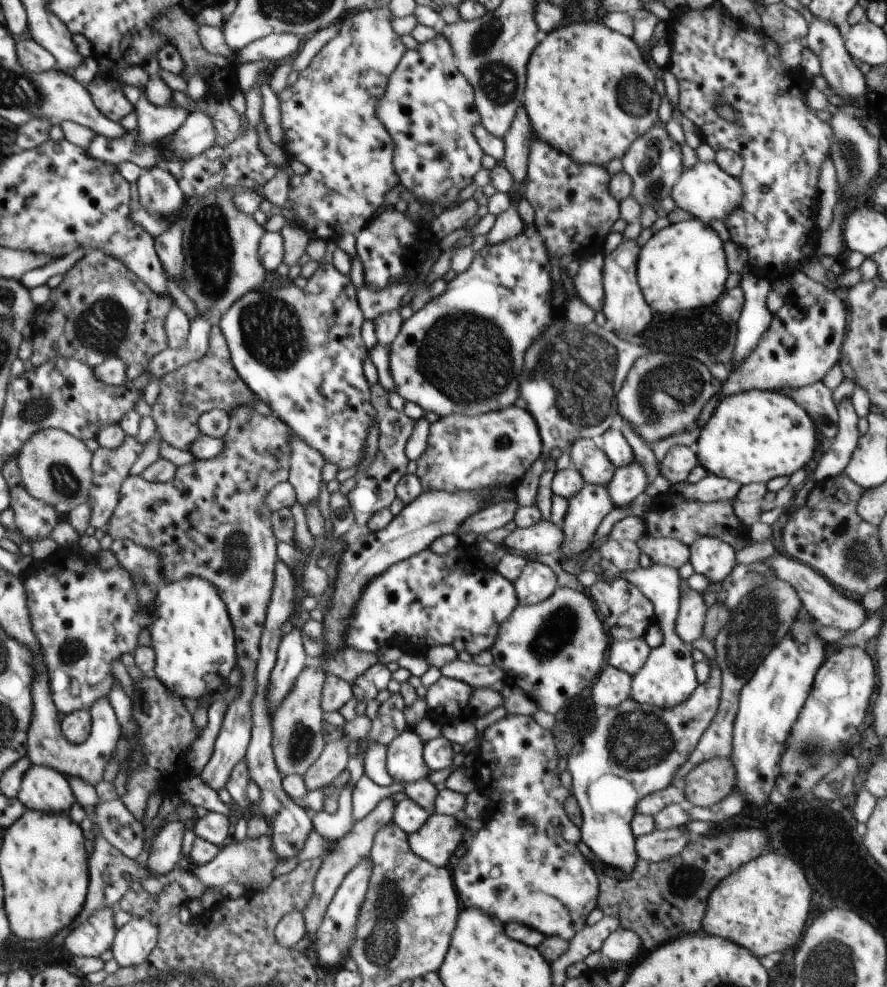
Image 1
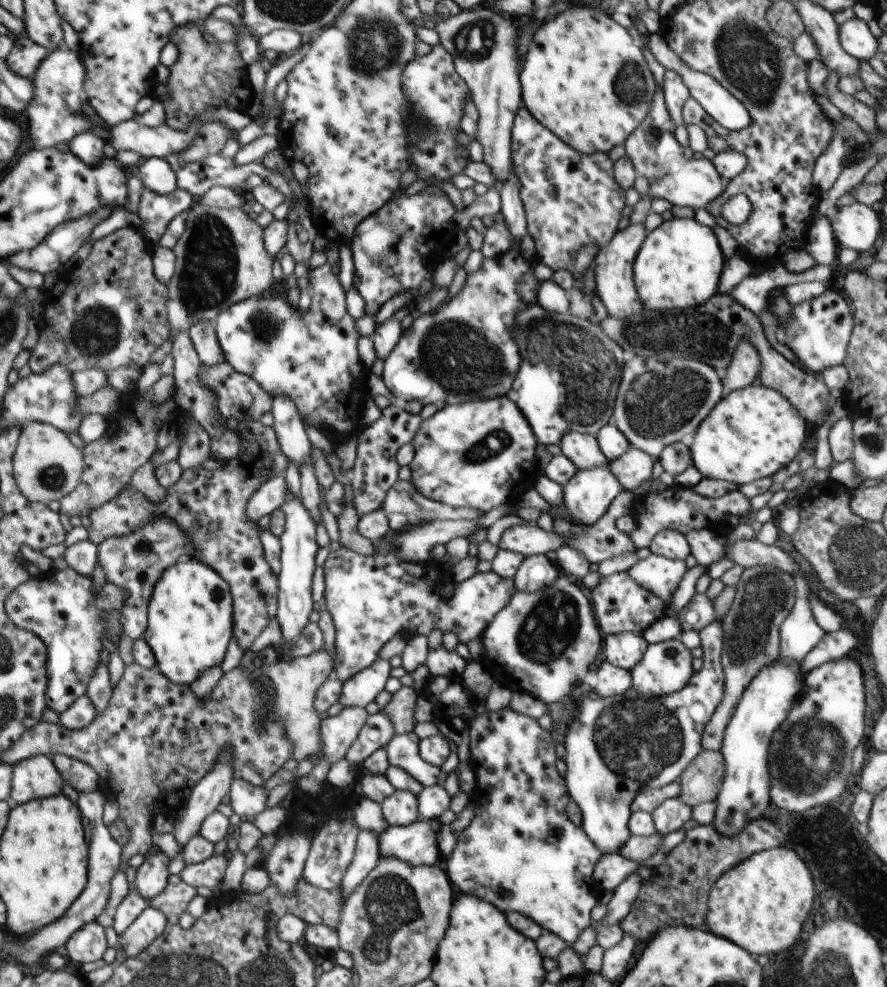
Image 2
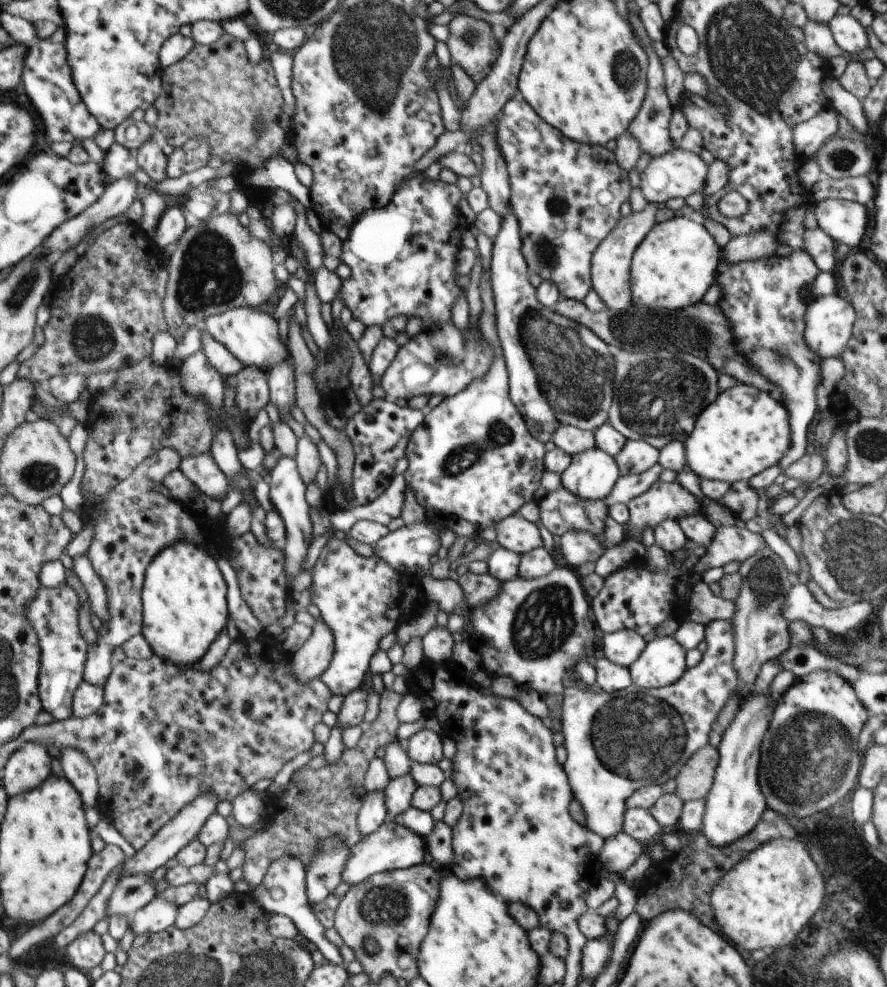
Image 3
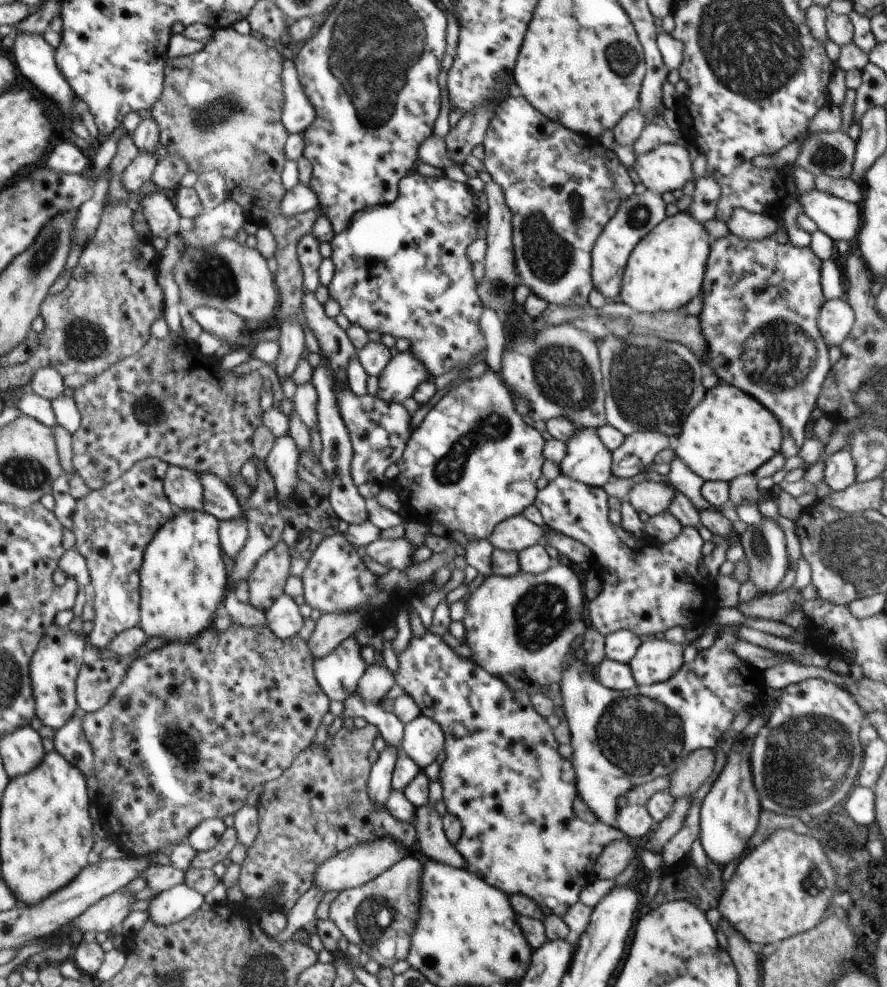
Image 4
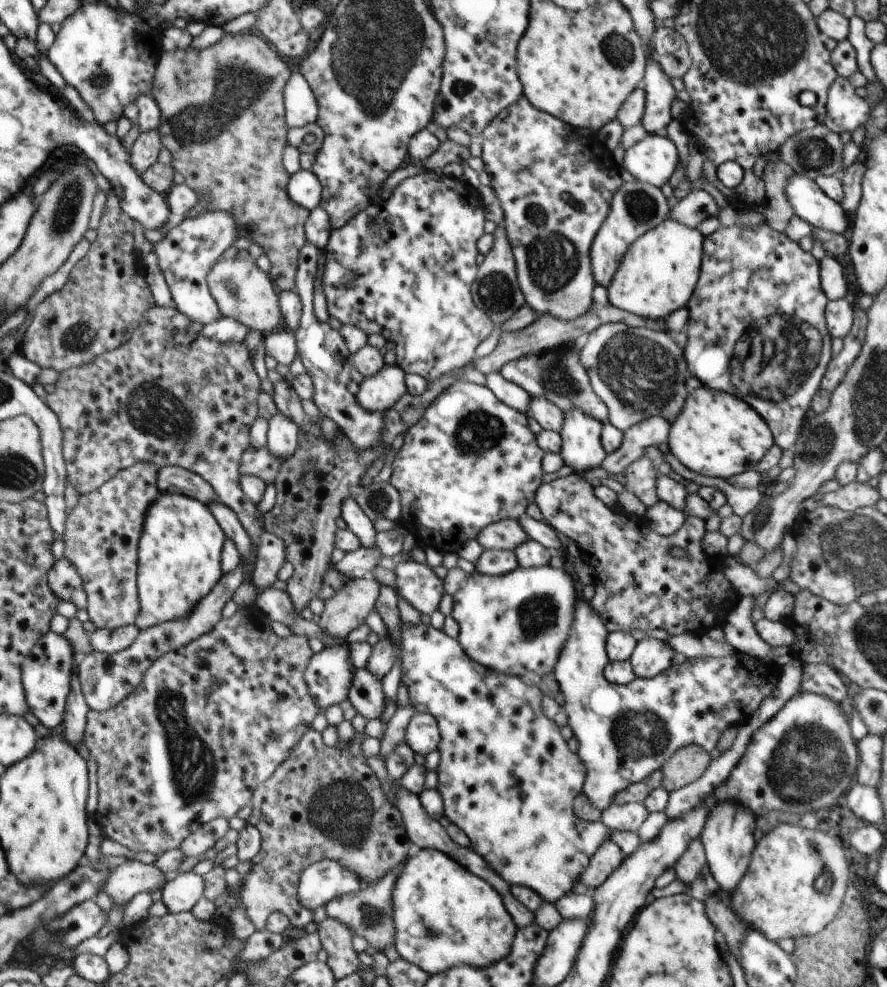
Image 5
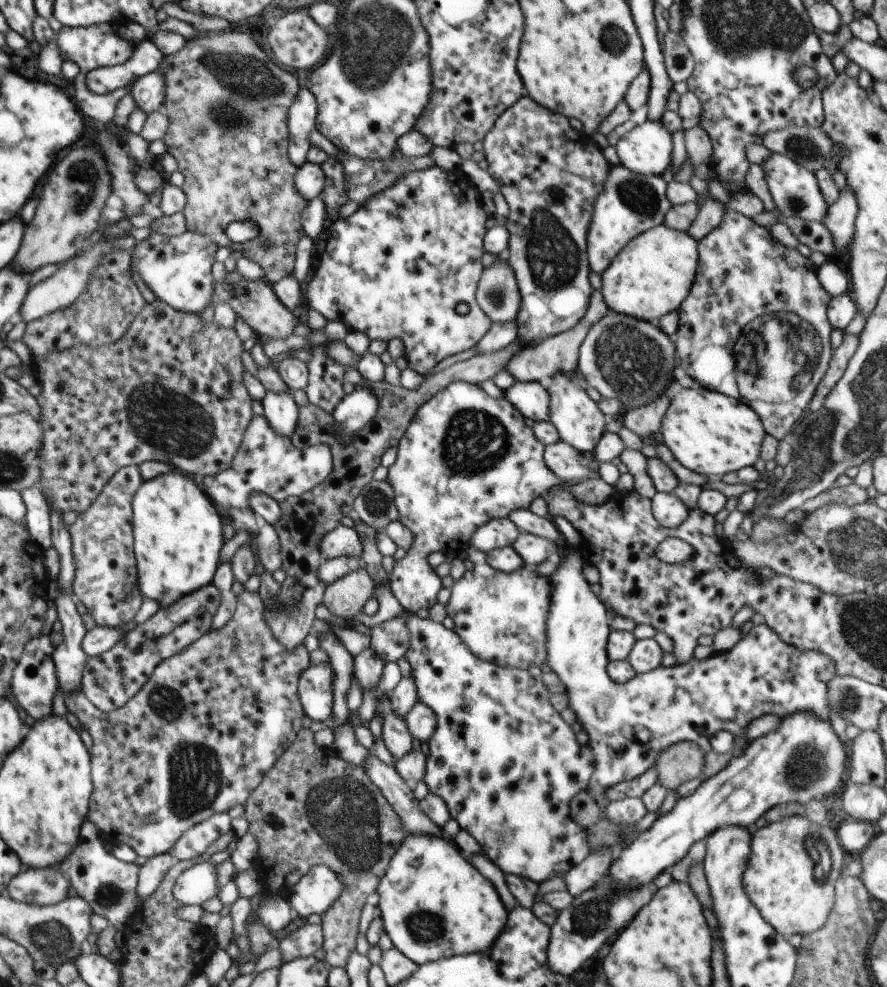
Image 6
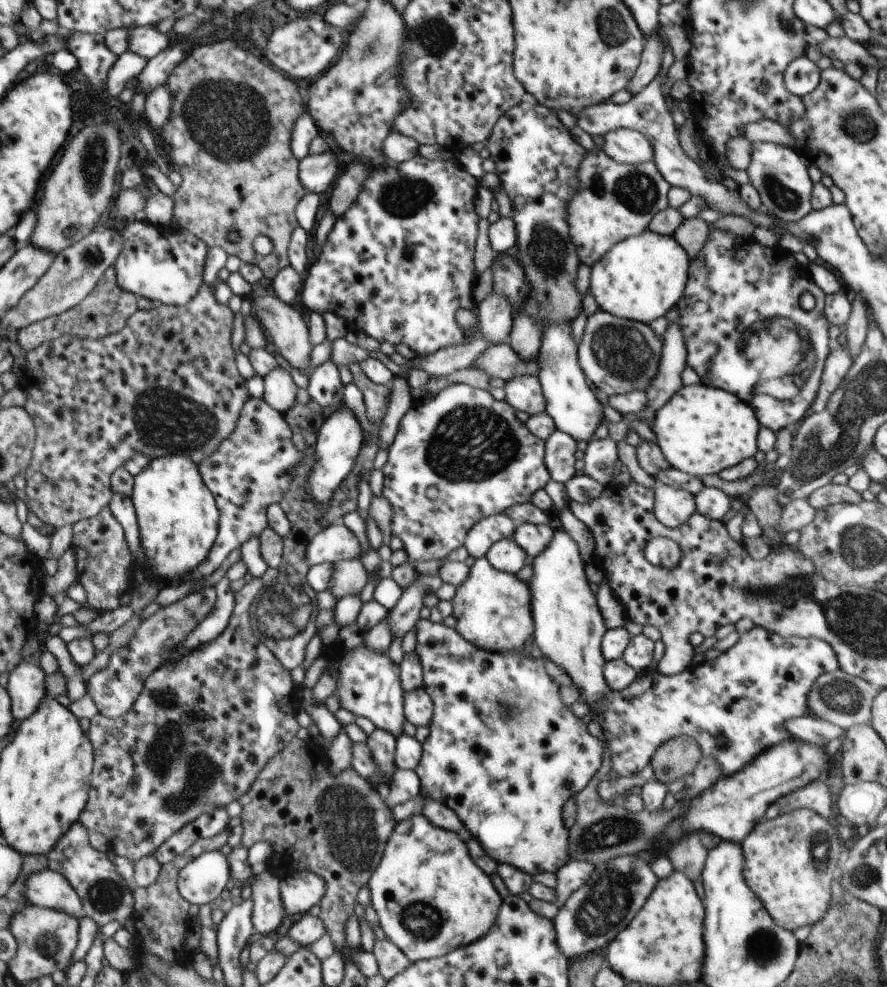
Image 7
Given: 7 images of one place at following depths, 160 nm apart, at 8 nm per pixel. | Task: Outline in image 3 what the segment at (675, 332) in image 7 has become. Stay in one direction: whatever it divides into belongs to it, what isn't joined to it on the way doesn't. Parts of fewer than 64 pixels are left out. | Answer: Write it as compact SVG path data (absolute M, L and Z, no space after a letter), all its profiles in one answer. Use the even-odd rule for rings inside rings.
M644 440L627 441L615 456L621 476L639 475L652 468L659 459L659 449Z

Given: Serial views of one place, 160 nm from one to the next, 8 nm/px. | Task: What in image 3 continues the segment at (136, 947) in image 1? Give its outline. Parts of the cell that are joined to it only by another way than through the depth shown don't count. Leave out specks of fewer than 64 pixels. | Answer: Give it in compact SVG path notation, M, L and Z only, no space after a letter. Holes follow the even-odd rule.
M158 895L134 913L129 926L138 937L165 931L175 924L178 909L176 903Z

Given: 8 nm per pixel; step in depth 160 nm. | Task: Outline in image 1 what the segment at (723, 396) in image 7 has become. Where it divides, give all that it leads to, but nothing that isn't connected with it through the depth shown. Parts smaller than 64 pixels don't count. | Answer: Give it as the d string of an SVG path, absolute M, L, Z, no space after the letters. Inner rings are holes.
M751 390L724 397L716 405L713 414L701 428L694 443L694 451L699 462L716 476L726 477L741 485L766 484L776 477L790 477L797 470L810 469L819 455L816 445L816 430L810 415L784 391Z

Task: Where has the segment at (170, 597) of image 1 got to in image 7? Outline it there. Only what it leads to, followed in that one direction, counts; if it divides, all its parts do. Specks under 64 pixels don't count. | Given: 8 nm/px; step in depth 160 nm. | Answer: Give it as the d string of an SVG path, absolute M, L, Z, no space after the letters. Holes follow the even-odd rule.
M170 455L151 459L150 464L134 476L133 493L136 498L135 510L140 510L140 538L146 552L147 562L143 566L154 576L167 583L179 583L191 571L204 562L218 536L219 510L202 480L199 466L186 455Z

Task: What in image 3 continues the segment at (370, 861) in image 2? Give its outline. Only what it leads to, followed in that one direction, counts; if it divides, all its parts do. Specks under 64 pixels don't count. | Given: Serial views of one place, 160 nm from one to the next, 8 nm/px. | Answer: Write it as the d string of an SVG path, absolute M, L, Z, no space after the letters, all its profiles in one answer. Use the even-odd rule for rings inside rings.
M383 791L366 793L357 816L357 827L361 838L372 835L388 819Z

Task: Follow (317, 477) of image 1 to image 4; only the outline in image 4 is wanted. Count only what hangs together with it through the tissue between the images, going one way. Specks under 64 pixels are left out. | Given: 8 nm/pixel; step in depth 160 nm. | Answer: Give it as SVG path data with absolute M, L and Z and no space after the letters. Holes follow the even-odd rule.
M289 317L288 321L280 324L281 334L278 340L280 352L274 362L276 366L274 370L279 380L284 380L284 378L290 378L294 374L299 360L302 358L306 341L303 329L296 317Z

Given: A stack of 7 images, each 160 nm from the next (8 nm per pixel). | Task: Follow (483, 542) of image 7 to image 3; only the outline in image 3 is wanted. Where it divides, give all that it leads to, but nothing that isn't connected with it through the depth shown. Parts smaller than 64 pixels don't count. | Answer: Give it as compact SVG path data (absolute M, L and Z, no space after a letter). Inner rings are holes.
M520 514L505 518L497 524L496 528L496 541L500 543L500 546L520 556L543 546L539 528Z

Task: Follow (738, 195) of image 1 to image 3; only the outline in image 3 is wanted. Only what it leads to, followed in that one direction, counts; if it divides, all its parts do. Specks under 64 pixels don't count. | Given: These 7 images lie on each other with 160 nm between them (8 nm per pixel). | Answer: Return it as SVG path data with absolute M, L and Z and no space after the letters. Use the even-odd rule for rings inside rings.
M675 146L662 156L653 158L641 174L640 190L645 203L664 204L670 198L678 196L686 198L696 192L702 193L708 171L709 165L700 155Z

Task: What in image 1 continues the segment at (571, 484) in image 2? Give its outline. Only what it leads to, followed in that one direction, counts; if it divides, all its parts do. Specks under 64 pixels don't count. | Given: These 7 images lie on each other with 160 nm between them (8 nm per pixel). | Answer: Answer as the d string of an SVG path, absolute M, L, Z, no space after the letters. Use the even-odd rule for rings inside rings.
M588 483L568 500L561 528L564 540L558 558L578 557L586 553L591 548L598 525L615 507L606 487Z

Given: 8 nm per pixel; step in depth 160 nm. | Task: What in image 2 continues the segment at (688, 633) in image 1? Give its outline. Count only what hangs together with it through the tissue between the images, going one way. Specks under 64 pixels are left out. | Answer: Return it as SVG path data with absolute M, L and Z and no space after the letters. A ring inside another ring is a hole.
M696 593L688 604L685 604L676 618L679 620L683 631L700 632L705 626L717 620L713 601L705 594Z

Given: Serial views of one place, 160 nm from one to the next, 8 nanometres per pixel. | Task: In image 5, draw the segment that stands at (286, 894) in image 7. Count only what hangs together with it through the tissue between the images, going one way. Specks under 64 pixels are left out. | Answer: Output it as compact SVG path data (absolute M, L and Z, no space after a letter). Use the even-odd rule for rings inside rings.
M322 859L302 871L297 887L301 905L314 910L334 897L358 892L363 885L353 870L332 859Z

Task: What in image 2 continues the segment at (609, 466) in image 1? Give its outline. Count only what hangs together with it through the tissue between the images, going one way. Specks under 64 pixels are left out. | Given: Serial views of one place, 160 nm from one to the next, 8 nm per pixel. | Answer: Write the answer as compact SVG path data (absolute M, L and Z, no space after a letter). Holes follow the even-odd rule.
M570 431L558 444L564 456L567 456L578 471L606 467L610 461L602 454L595 435Z

